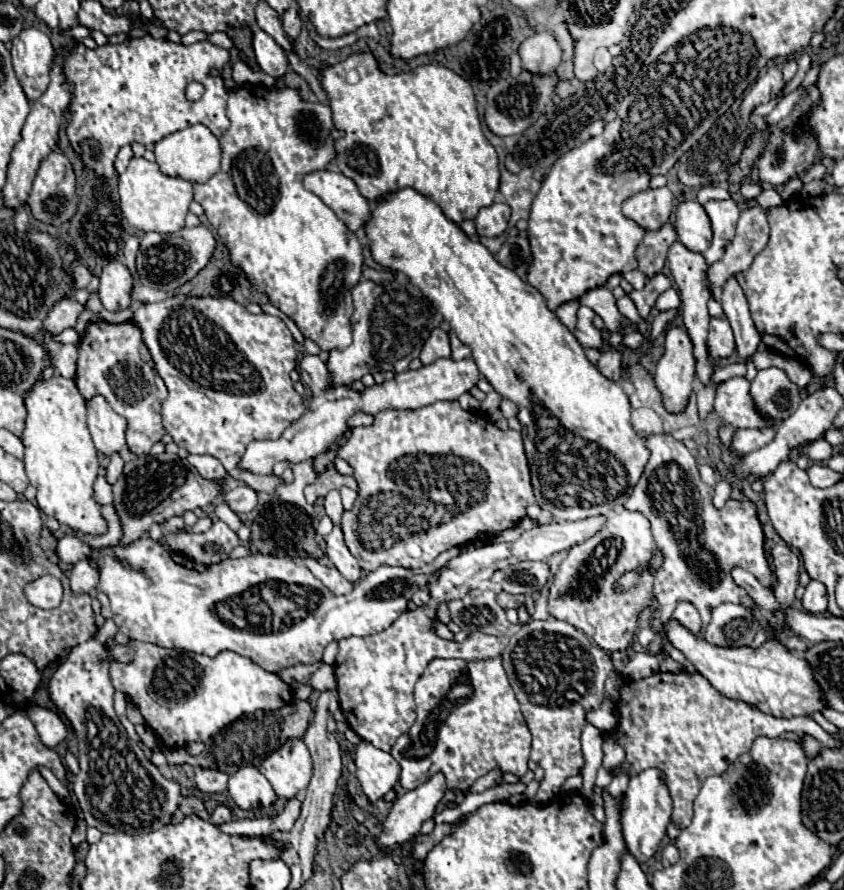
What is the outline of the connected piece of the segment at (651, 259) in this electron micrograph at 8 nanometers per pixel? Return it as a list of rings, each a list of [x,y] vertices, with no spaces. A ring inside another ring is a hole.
[[[666,224],[658,232],[648,232],[642,244],[636,250],[636,260],[638,260],[638,270],[646,276],[652,278],[654,274],[660,274],[664,264],[666,264],[666,254],[668,248],[676,242],[676,232],[672,224]]]

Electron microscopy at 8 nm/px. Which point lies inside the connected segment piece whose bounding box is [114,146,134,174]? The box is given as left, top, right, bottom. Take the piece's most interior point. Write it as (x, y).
(125, 154)

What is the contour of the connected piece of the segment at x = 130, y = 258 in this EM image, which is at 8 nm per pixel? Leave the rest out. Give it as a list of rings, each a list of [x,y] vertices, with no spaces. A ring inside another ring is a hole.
[[[132,236],[126,240],[124,244],[124,256],[126,256],[126,266],[130,268],[130,272],[134,274],[136,268],[134,268],[134,260],[136,260],[136,252],[138,252],[138,244],[140,244],[140,238],[138,236]]]

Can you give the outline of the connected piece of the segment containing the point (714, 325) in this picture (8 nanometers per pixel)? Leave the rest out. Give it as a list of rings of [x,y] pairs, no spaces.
[[[712,318],[708,332],[710,358],[728,358],[734,352],[734,334],[726,318]]]

